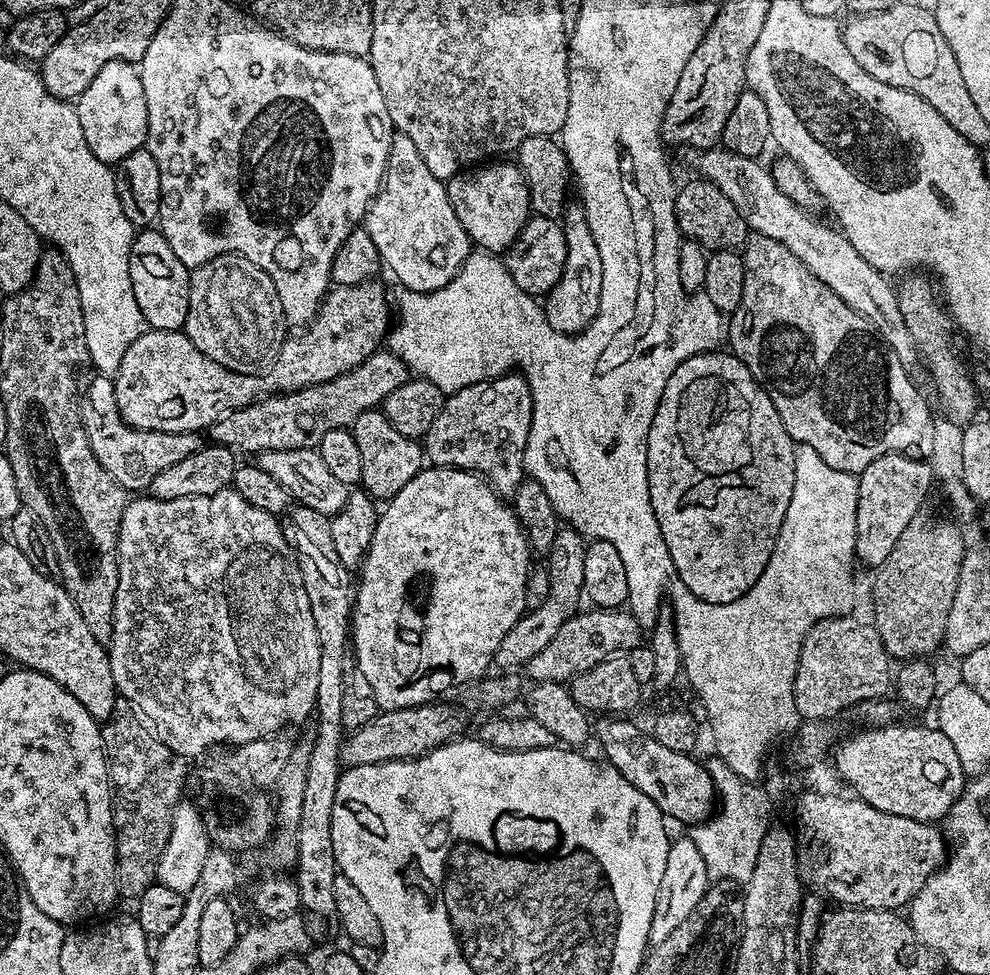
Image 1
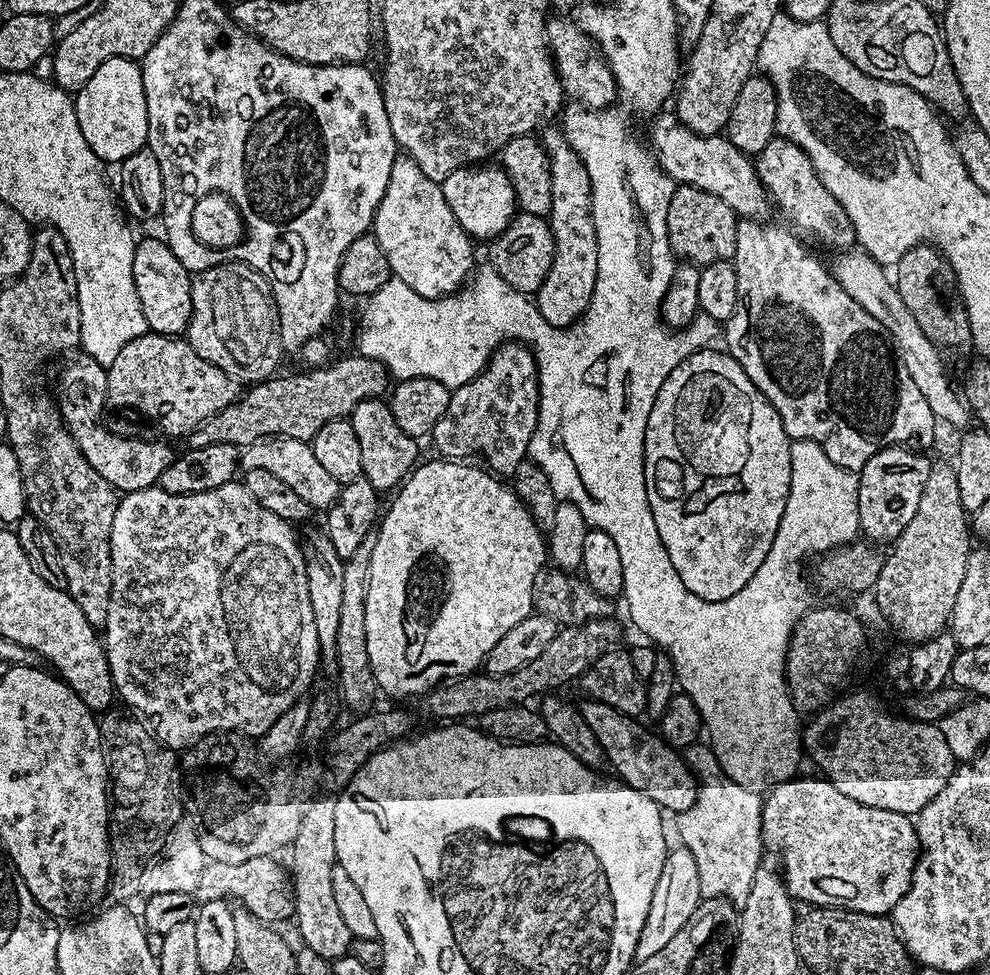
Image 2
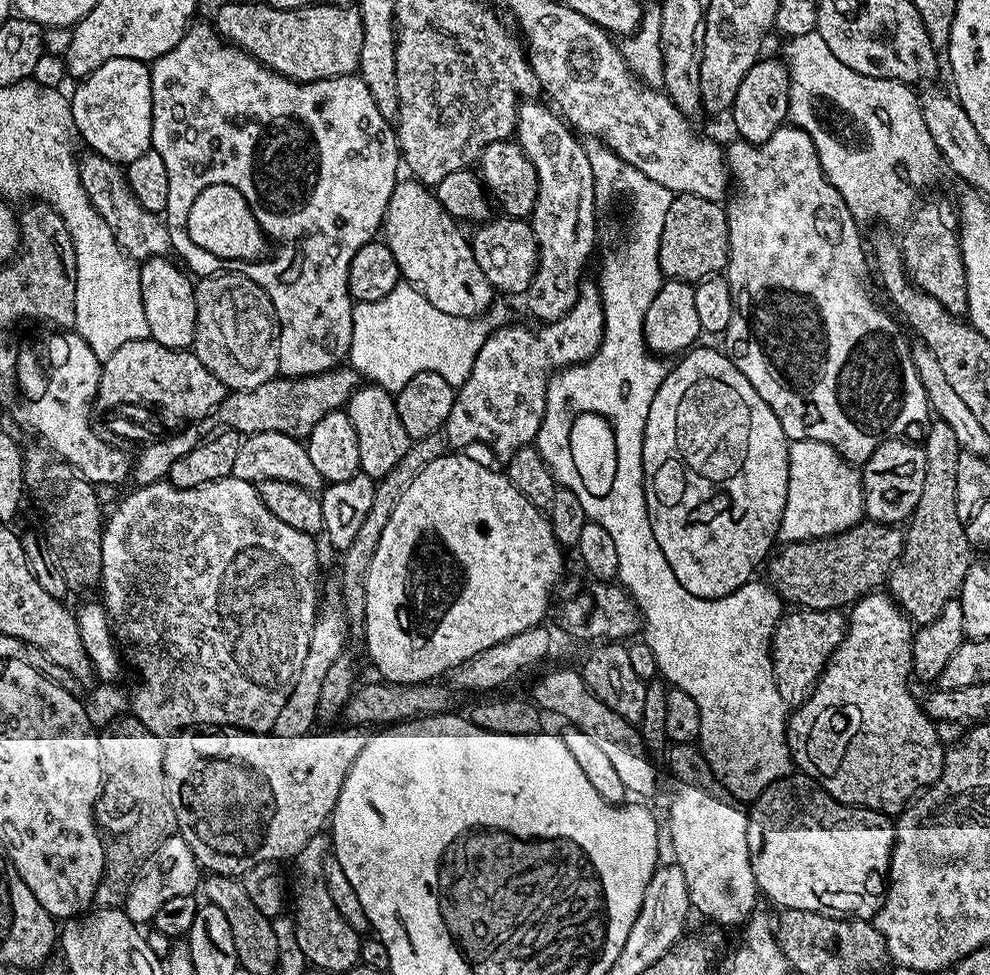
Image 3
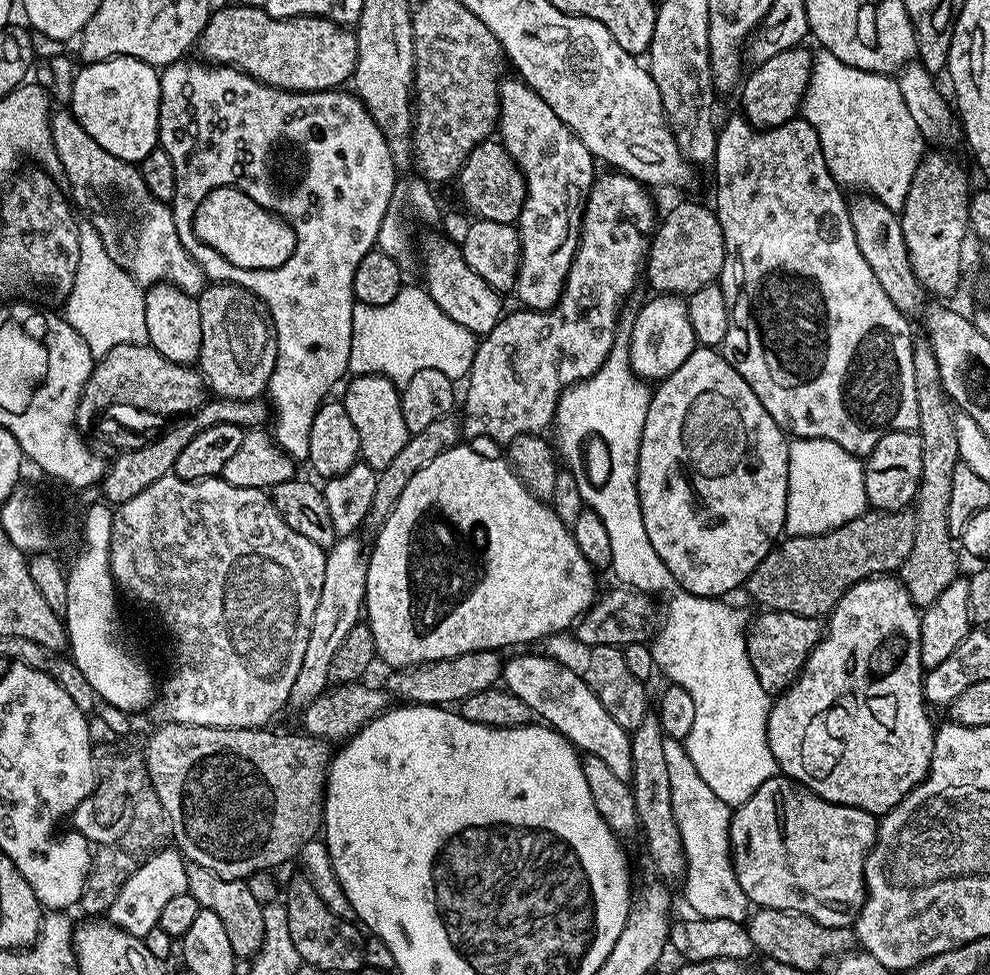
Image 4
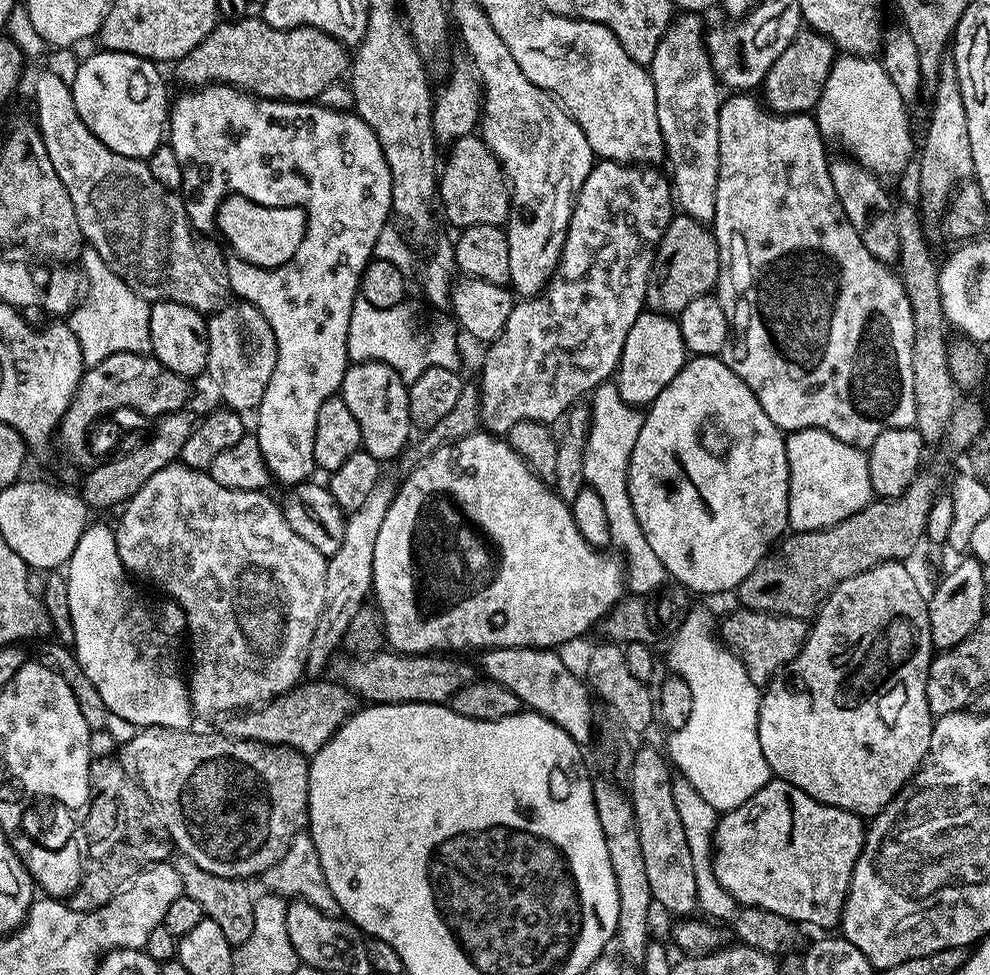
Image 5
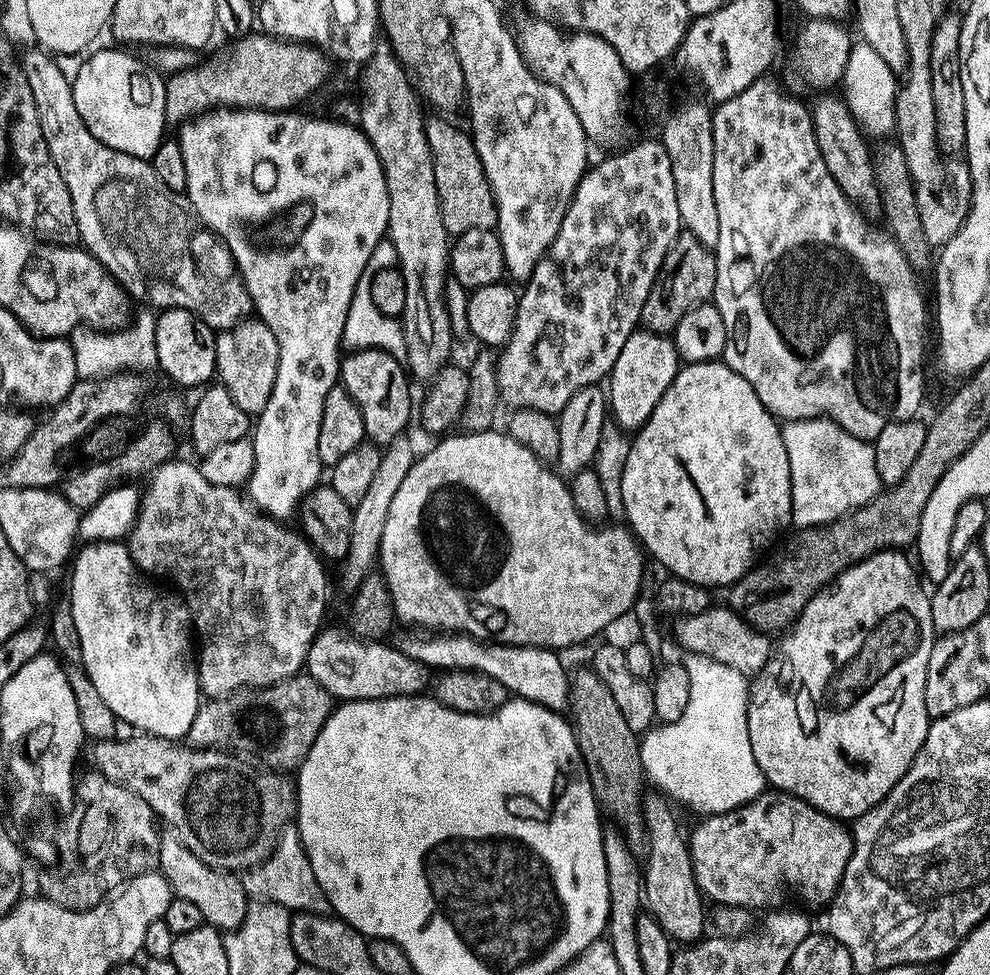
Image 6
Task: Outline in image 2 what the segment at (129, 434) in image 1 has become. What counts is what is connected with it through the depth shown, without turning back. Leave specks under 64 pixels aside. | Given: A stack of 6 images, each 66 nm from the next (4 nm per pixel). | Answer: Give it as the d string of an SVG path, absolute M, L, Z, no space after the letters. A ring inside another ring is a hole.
M80 358L77 364L72 364L64 372L64 385L60 388L61 396L58 396L58 407L60 415L72 437L76 439L76 445L80 447L80 453L90 462L90 466L111 488L117 493L137 492L143 488L153 487L159 481L162 470L170 466L174 459L174 451L168 444L155 444L152 440L131 440L128 436L115 436L112 432L100 428L100 415L108 404L108 369L105 365L94 362L87 358Z

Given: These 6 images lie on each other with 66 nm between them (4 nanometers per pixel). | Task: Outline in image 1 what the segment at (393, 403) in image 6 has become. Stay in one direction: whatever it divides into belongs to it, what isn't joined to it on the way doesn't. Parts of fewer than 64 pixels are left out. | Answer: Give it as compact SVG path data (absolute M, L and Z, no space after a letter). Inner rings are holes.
M373 410L362 414L352 423L350 431L354 434L354 442L358 442L358 451L362 457L360 484L363 491L377 501L391 500L398 490L402 490L402 486L406 486L406 482L410 482L410 478L414 478L425 467L426 457L421 441L394 430L383 411Z

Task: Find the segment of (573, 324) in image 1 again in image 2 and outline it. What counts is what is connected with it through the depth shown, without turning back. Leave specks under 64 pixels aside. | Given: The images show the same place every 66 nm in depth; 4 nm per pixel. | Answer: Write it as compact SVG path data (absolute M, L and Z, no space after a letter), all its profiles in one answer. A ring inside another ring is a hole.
M556 126L543 129L542 143L550 162L552 179L552 208L546 219L552 227L554 262L550 266L550 274L546 274L546 282L542 282L540 289L534 293L534 299L538 310L551 326L566 328L583 317L596 293L598 242L592 217L590 174L586 174L582 158L578 158L563 131L552 127Z

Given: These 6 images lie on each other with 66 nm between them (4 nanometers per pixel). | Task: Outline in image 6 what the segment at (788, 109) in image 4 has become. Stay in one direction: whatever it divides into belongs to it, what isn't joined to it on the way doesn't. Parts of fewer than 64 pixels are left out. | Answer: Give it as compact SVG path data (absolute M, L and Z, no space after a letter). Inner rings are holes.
M811 18L803 21L805 24L796 41L792 44L792 53L784 64L784 80L782 84L791 95L797 98L807 97L807 92L820 94L841 83L844 79L846 62L850 62L850 50L854 37L834 20L814 20Z

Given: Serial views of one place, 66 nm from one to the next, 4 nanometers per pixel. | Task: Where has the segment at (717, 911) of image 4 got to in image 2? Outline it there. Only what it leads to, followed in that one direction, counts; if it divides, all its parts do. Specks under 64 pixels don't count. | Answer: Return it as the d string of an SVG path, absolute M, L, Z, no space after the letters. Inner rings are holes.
M694 743L683 749L682 755L684 763L698 774L699 788L695 806L677 815L679 843L690 850L698 865L701 897L722 897L740 908L746 902L754 876L763 863L763 797L723 775L716 753L707 743Z

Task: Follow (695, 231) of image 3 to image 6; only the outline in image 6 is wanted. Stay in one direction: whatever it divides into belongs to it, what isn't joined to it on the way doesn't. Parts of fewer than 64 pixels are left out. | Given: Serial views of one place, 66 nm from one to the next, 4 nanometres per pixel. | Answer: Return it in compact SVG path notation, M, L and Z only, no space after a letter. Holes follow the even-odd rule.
M681 231L680 237L670 246L646 302L642 306L640 324L650 332L671 334L676 330L682 314L694 306L707 304L716 294L716 257L713 249L700 244L689 232Z

